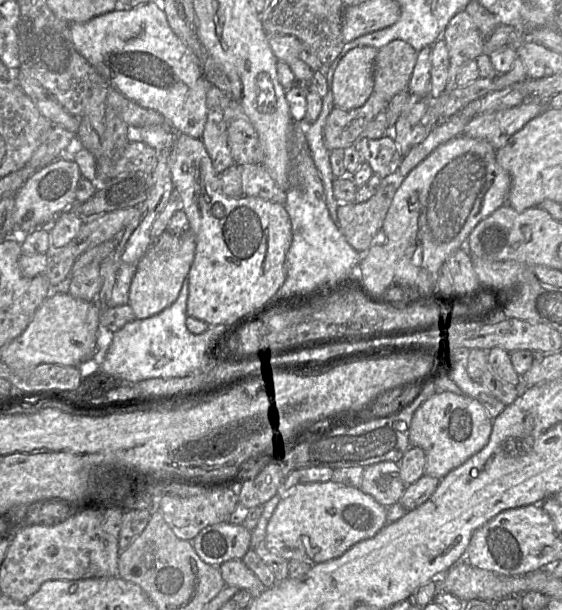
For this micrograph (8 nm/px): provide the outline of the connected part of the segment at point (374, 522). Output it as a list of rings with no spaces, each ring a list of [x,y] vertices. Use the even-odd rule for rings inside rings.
[[[327,482],[299,483],[280,499],[266,527],[265,542],[275,554],[290,561],[319,564],[342,556],[356,543],[374,537],[387,524],[387,508],[359,488]]]

